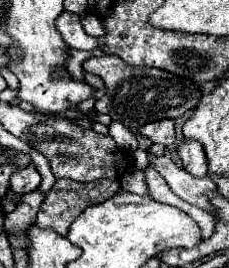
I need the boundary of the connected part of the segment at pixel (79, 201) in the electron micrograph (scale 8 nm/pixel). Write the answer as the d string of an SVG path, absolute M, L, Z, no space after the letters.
M57 179L37 213L37 225L55 229L67 236L70 225L81 211L103 203L119 191L117 179L97 179L93 183L77 183L73 179Z

